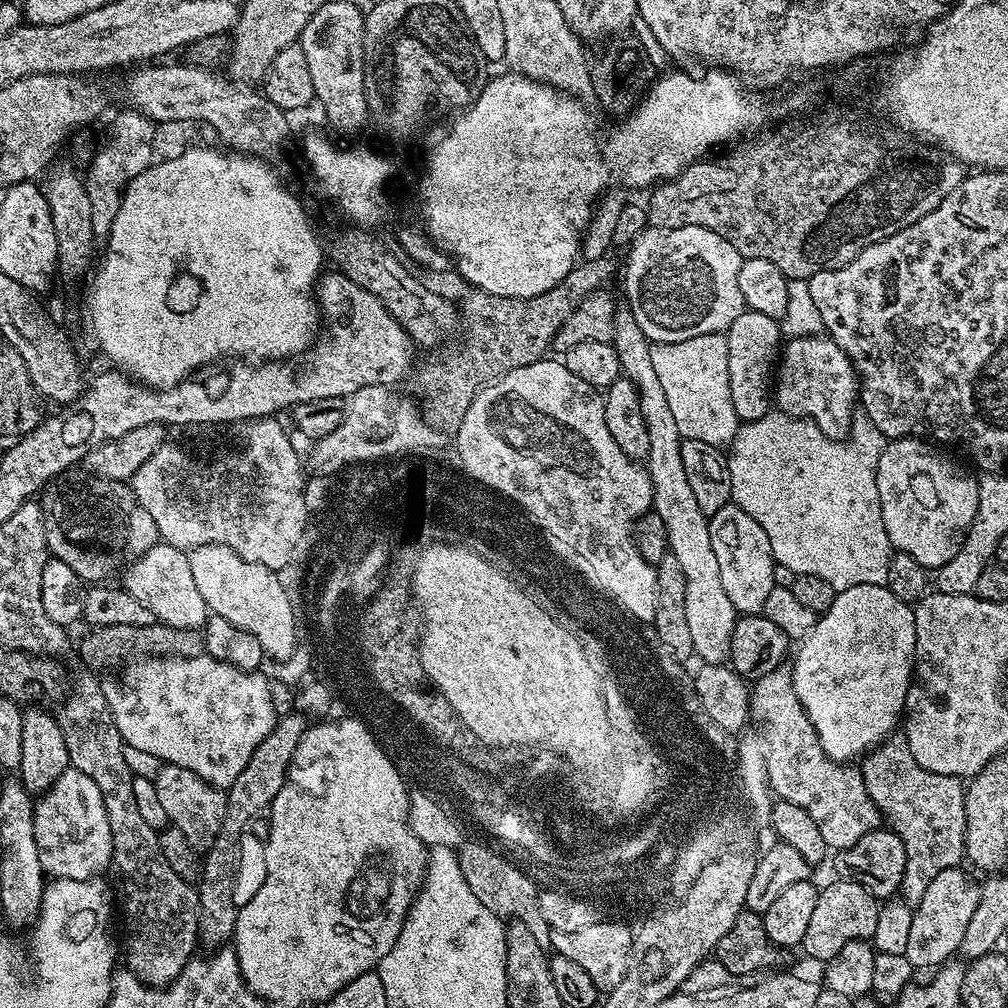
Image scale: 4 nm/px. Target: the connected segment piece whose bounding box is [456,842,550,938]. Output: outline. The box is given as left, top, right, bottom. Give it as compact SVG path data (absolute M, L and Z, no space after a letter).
M461 843L456 857L462 876L466 878L466 886L470 886L470 891L478 898L478 902L482 902L482 906L486 906L486 910L517 924L525 924L531 932L541 938L549 935L549 926L539 912L541 889L536 888L535 882L527 876L529 873L523 867L505 863L501 854L494 855L492 860L492 852L484 844Z

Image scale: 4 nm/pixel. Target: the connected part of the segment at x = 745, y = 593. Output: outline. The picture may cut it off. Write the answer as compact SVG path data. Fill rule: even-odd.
M731 502L708 517L708 525L722 586L730 602L734 602L734 610L737 614L763 613L766 594L770 594L770 590L775 588L774 566L777 564L772 557L766 530L762 530L762 526L758 526L758 522L754 522L754 518L746 514L746 510Z

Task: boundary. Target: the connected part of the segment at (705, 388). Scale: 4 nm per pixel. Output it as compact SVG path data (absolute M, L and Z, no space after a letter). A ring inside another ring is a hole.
M722 332L702 334L686 342L653 347L650 362L654 362L654 374L658 374L662 382L662 391L666 394L666 402L670 402L670 411L678 422L681 437L706 442L718 449L731 445L742 421L730 398L727 335Z

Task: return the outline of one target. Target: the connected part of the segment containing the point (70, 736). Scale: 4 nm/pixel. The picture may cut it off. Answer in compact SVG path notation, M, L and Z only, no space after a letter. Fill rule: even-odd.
M80 676L72 684L72 693L68 696L68 704L58 711L62 738L66 738L68 762L77 768L94 786L98 786L98 794L102 794L102 806L106 806L106 822L110 822L110 838L112 839L112 863L116 868L116 876L120 879L120 900L118 896L118 916L124 919L124 956L128 959L127 971L132 972L143 984L152 988L164 988L173 984L182 974L193 954L197 951L200 935L200 894L189 881L178 878L174 874L170 862L162 854L160 833L152 829L141 817L134 798L134 771L128 764L126 745L118 734L118 726L114 722L114 714L106 702L103 683L92 676Z

